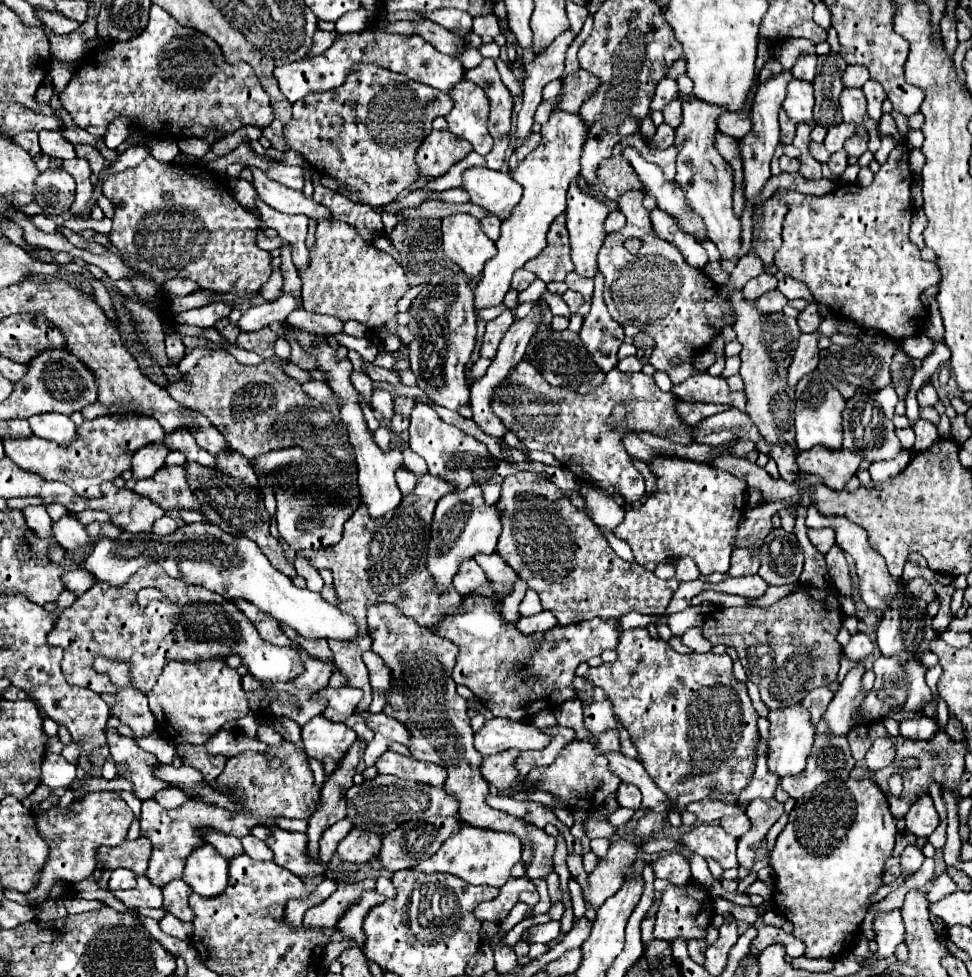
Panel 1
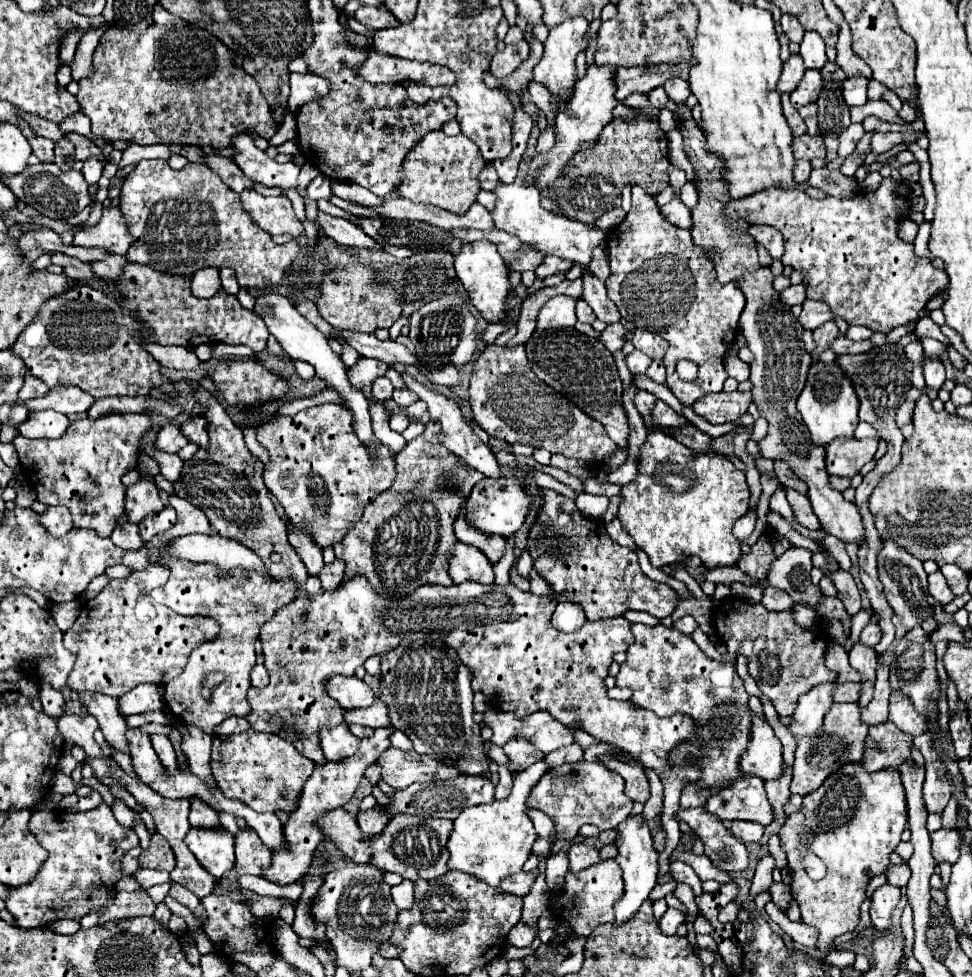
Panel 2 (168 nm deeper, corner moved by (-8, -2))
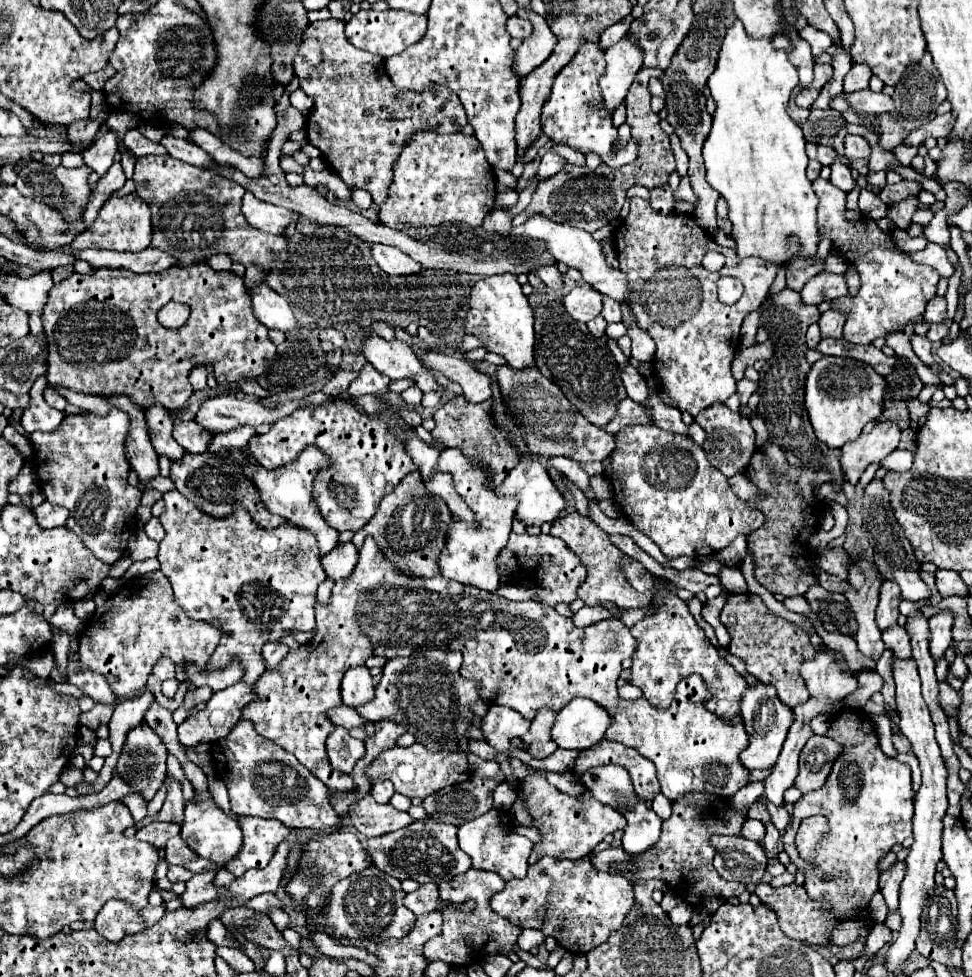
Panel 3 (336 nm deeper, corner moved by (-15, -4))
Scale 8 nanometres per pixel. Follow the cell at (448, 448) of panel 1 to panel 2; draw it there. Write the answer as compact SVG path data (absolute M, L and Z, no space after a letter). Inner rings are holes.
M402 374L402 378L404 378L406 386L408 386L412 392L416 392L420 400L424 400L424 402L428 404L428 414L430 414L430 420L436 420L436 422L440 424L438 442L440 442L444 448L448 448L452 454L460 456L460 458L462 458L468 466L472 466L474 470L482 472L484 476L488 476L488 478L500 478L500 476L502 476L502 472L500 472L500 464L496 462L496 458L494 458L494 454L492 454L490 446L488 446L488 444L484 444L484 442L482 442L482 440L480 440L474 432L472 432L472 428L464 422L460 408L458 408L452 400L444 398L442 394L430 392L426 386L422 386L420 382L416 382L416 380L414 380L414 378L410 378L408 374Z

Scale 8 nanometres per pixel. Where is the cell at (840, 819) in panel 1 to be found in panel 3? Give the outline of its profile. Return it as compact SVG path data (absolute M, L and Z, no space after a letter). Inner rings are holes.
M845 708L841 714L837 714L831 720L829 732L827 736L833 736L833 740L839 740L839 744L843 744L843 752L841 756L837 756L831 774L827 778L827 782L815 790L805 794L793 810L791 816L791 824L787 826L785 834L783 834L783 846L785 852L789 854L791 862L803 870L807 874L805 880L805 888L807 894L813 900L825 900L825 906L829 910L833 910L835 916L839 916L839 920L849 920L851 916L855 916L855 912L863 910L871 896L879 890L879 870L877 870L877 862L891 850L893 844L901 844L907 836L911 836L911 818L913 818L913 792L911 792L911 768L895 758L887 758L881 748L879 748L879 740L877 740L877 732L873 728L873 722L869 718L867 712L863 710L855 710L855 708ZM809 816L825 816L827 818L827 840L823 840L817 846L817 854L813 860L805 860L799 856L797 848L795 848L795 836L797 830L801 826L801 820L809 818ZM819 870L825 876L837 876L841 874L837 880L825 880L819 876Z

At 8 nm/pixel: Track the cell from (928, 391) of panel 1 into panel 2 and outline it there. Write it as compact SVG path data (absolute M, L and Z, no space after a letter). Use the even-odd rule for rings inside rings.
M924 358L924 378L930 390L940 390L944 384L944 366L936 358Z

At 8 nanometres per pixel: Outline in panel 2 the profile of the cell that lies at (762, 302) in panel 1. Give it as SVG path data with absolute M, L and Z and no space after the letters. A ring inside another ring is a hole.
M798 284L798 286L790 286L786 290L780 292L780 300L786 304L786 306L794 306L794 304L802 304L806 300L806 286L804 284Z

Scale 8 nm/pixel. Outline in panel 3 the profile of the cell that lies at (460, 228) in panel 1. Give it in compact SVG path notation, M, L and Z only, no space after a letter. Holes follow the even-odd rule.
M511 274L489 276L479 280L471 290L471 306L463 324L465 334L477 336L487 352L495 352L507 360L513 370L537 368L535 364L535 332L533 332L533 310L527 296L521 292L521 284Z

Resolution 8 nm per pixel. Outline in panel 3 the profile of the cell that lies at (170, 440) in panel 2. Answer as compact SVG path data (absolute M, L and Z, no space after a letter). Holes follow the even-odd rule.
M181 422L173 428L173 438L177 440L177 444L183 446L191 454L207 452L213 436L215 436L213 432L199 428L199 424L195 424L195 422Z

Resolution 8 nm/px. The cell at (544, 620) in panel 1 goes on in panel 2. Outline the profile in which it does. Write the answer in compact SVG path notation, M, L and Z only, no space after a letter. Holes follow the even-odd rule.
M560 602L560 604L556 604L556 610L554 610L550 622L560 632L576 632L586 622L586 616L580 606Z

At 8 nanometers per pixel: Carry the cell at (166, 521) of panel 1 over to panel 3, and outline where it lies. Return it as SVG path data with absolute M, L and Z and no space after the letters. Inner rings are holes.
M151 518L151 520L145 524L143 530L145 530L145 534L147 534L151 540L157 540L157 542L161 542L163 536L165 536L165 530L163 530L159 518Z

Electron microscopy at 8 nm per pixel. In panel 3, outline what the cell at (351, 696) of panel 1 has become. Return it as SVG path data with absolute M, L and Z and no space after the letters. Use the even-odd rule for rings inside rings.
M365 664L349 668L345 672L341 684L341 696L345 706L361 706L373 698L373 678Z

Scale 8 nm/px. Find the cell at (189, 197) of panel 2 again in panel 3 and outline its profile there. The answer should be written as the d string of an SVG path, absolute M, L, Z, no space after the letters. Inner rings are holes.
M141 156L135 164L137 194L151 206L153 248L169 252L179 266L207 262L213 254L229 254L233 262L263 264L275 268L287 240L281 236L251 228L241 216L241 198L245 190L217 176L211 170L191 166L171 156Z

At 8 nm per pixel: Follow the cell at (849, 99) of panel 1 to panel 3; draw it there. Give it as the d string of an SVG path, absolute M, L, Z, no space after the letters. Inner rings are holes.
M853 64L845 76L845 92L865 90L869 86L871 74L873 72L871 72L871 68L867 68L867 64Z

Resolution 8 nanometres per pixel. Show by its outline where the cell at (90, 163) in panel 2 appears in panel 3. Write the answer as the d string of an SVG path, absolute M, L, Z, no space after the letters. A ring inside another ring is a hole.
M107 130L105 134L101 134L95 144L91 148L87 148L81 156L83 156L83 164L89 166L93 172L97 172L99 176L107 174L107 170L113 164L113 156L119 152L119 136L113 130Z

